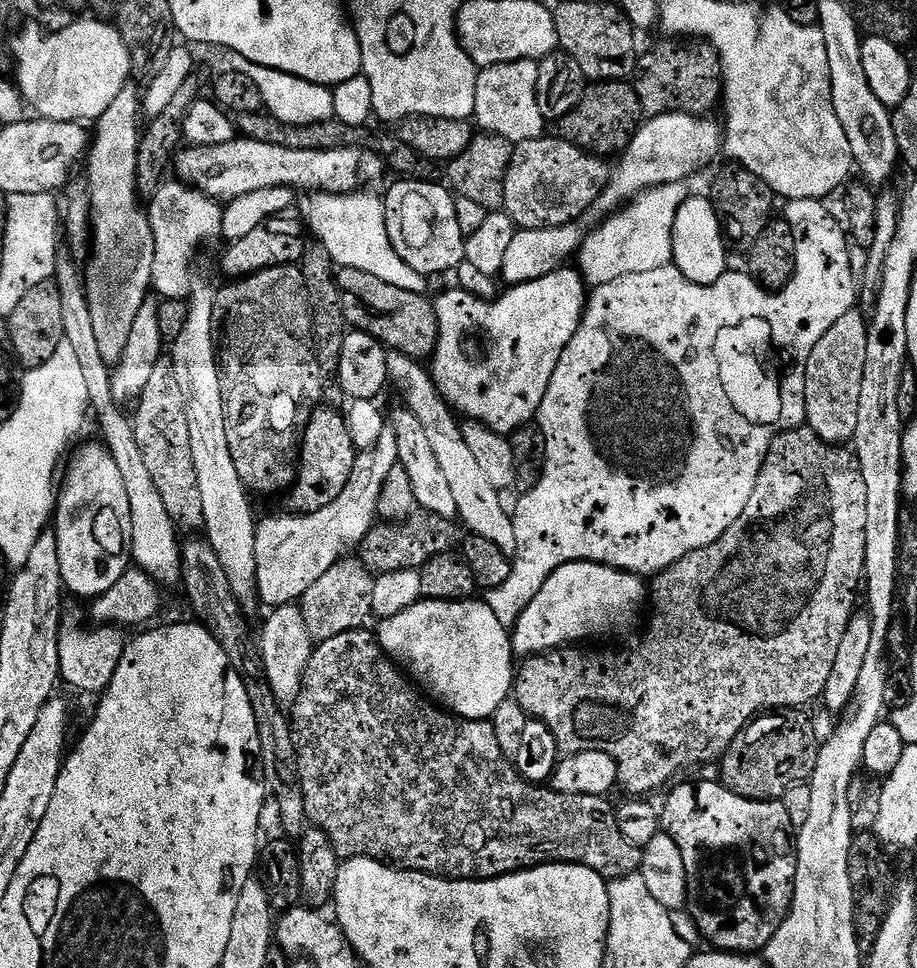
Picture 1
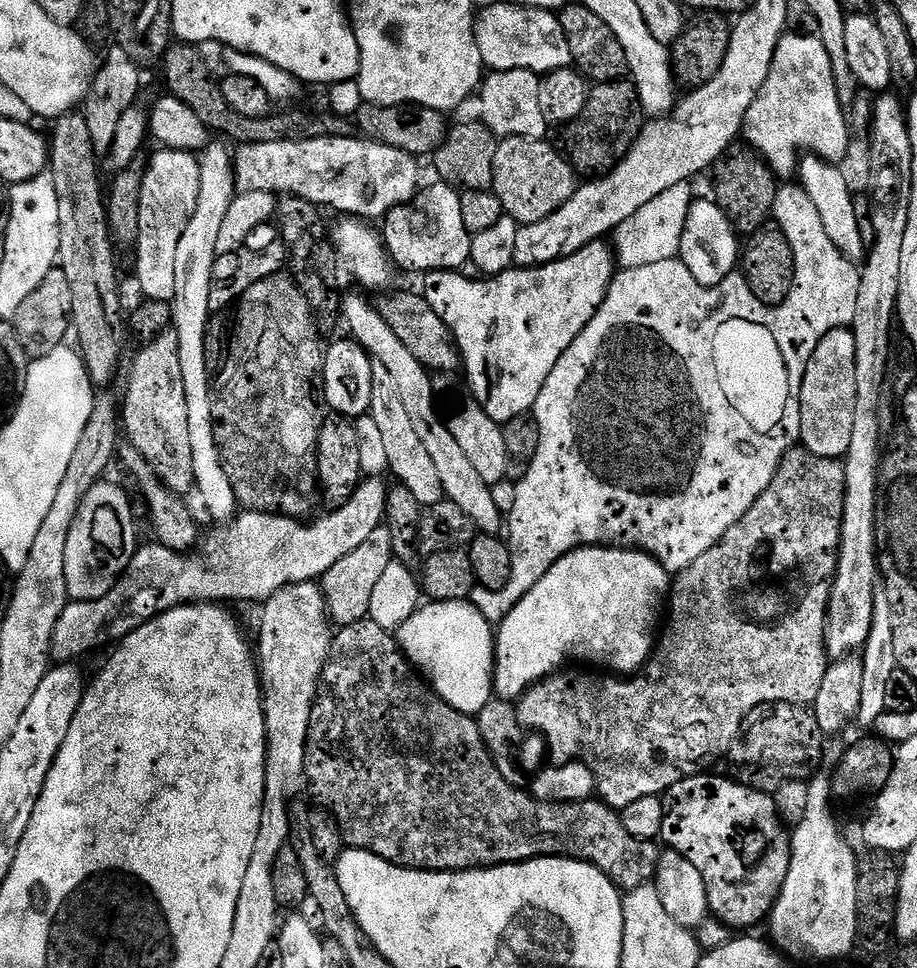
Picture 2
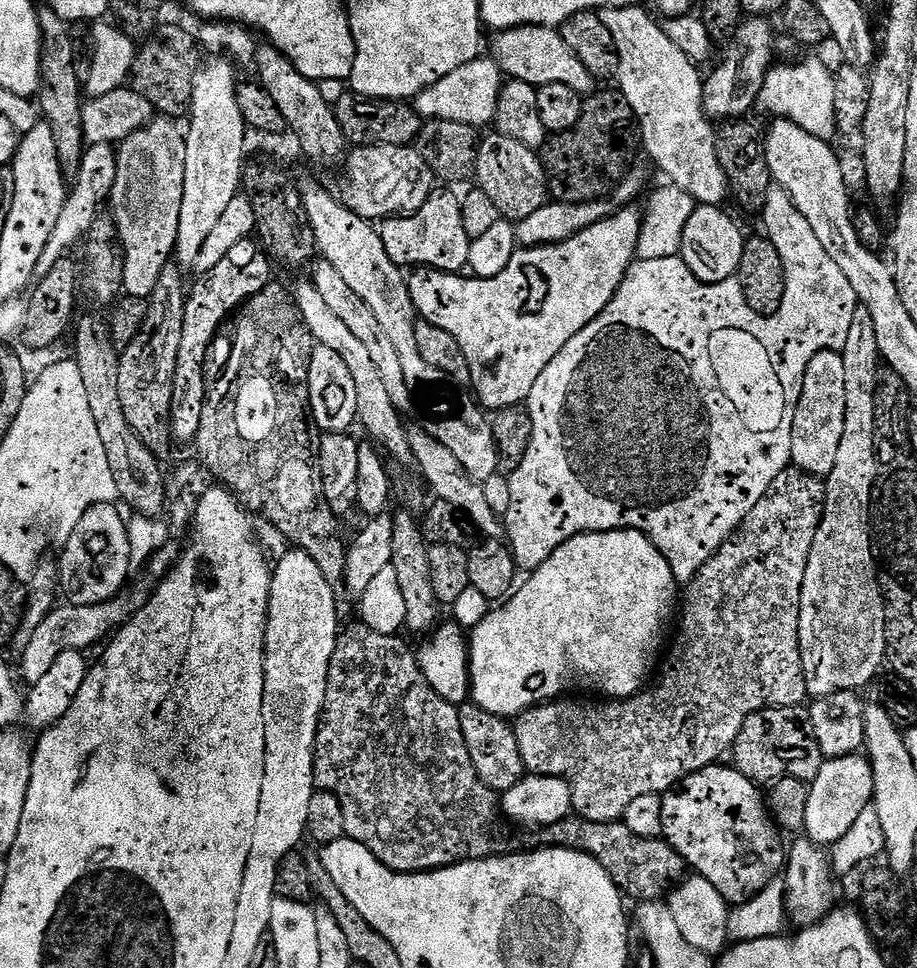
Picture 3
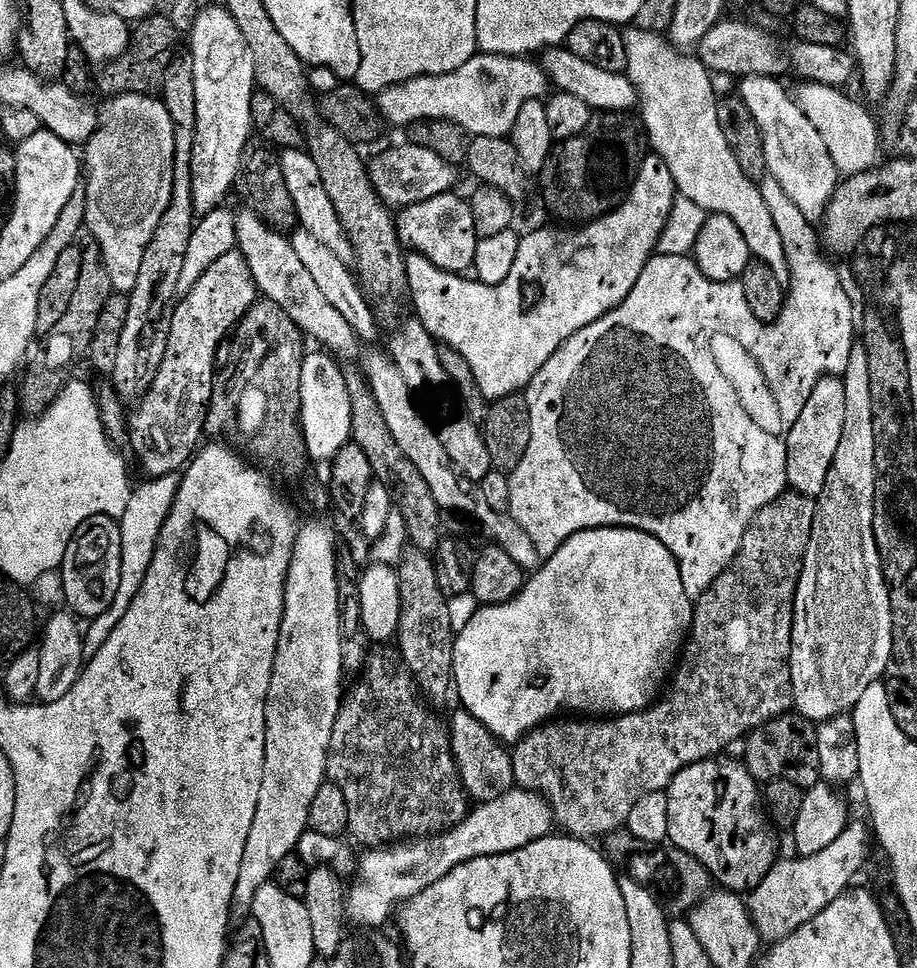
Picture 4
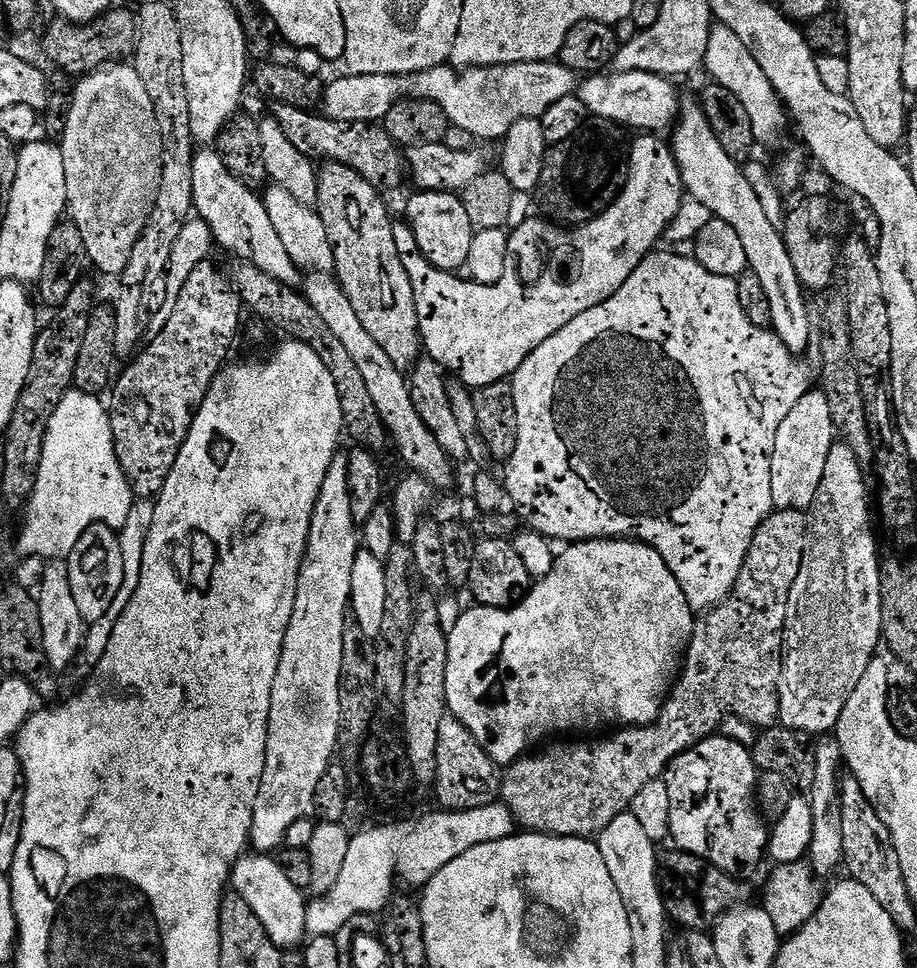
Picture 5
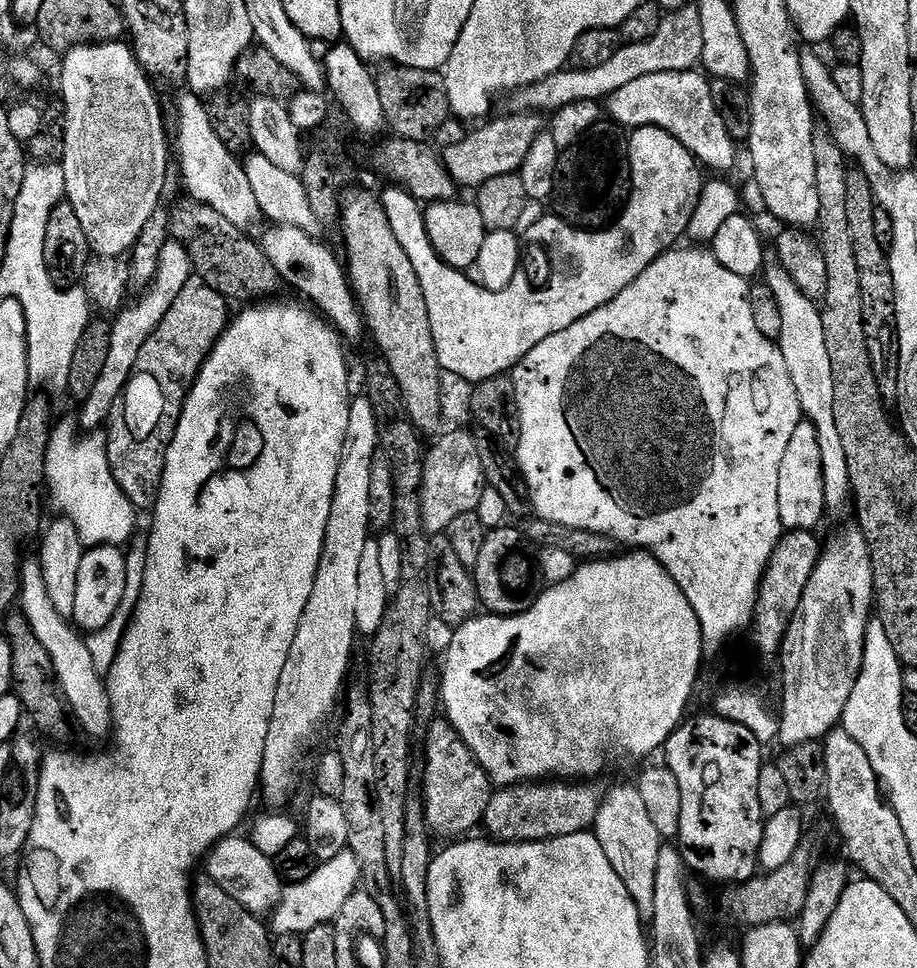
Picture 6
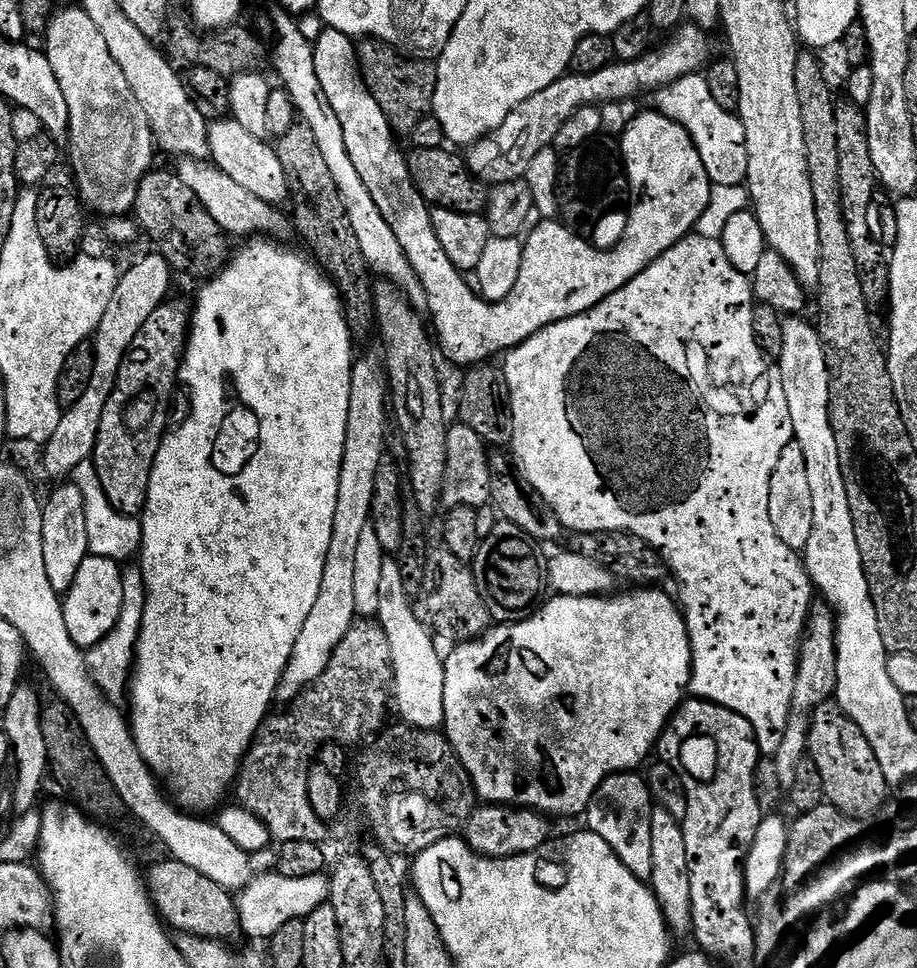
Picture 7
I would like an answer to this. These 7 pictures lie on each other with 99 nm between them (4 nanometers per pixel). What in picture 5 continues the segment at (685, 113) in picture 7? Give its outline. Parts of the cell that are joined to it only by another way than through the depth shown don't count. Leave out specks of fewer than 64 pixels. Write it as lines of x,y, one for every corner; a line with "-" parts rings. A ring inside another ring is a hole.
609,71
581,79
578,94
582,102
586,102
586,110
595,119
609,120
628,130
660,130
656,128
667,129
682,108
682,100
676,97
676,88
672,84
675,83
669,77
655,76
649,72

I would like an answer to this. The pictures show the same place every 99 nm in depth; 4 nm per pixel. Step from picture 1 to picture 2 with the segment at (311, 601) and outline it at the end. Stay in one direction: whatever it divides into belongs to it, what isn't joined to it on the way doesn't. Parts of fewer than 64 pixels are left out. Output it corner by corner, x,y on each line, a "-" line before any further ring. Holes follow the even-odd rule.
386,526
374,530
372,537
366,542
362,542
362,546
358,546
358,550
353,550
351,554
346,554
346,558
334,562
334,566
330,566
330,570
326,570
326,574
322,577
324,601
328,607
331,623
343,626
359,620
367,620
370,598
374,595
374,586
382,578
386,566
393,563
390,530

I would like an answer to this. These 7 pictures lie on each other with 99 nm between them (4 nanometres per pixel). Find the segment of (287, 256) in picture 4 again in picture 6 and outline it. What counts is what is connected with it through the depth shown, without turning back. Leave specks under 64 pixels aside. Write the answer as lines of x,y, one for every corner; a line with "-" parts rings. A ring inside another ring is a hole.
187,95
181,98
176,108
176,132
174,128
174,152
180,155
178,172
183,187
188,187
187,195
191,199
218,210
218,214
234,222
234,226
251,229
251,224
261,219
262,213
258,198
254,198
254,190
250,190
244,165
239,159
236,161
237,153
228,149
214,130
205,101
199,95

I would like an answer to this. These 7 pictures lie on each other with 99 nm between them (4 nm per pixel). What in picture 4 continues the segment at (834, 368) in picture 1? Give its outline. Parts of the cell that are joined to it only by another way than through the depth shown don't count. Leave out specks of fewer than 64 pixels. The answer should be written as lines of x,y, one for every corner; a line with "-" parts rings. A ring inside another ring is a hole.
834,374
824,376
814,386
804,404
802,414
785,437
787,442
787,478
789,487
806,496
818,498
825,488
830,466
842,438
846,416
844,381

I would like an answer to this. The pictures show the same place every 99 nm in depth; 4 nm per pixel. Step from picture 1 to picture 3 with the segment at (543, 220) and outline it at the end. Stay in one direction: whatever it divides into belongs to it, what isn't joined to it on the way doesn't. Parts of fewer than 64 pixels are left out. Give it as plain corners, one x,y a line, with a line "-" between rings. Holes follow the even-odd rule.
499,132
486,134
481,139
475,179
477,185
493,198
501,215
513,222
519,222
534,214
535,210
540,210
549,203
552,192
543,157
525,143

